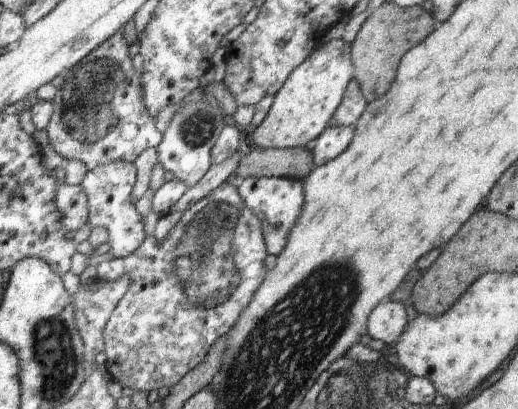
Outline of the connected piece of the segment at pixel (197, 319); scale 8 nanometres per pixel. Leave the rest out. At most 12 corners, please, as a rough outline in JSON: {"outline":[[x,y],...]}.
{"outline":[[224,182],[163,239],[97,264],[132,280],[104,328],[122,388],[176,386],[268,273]]}

